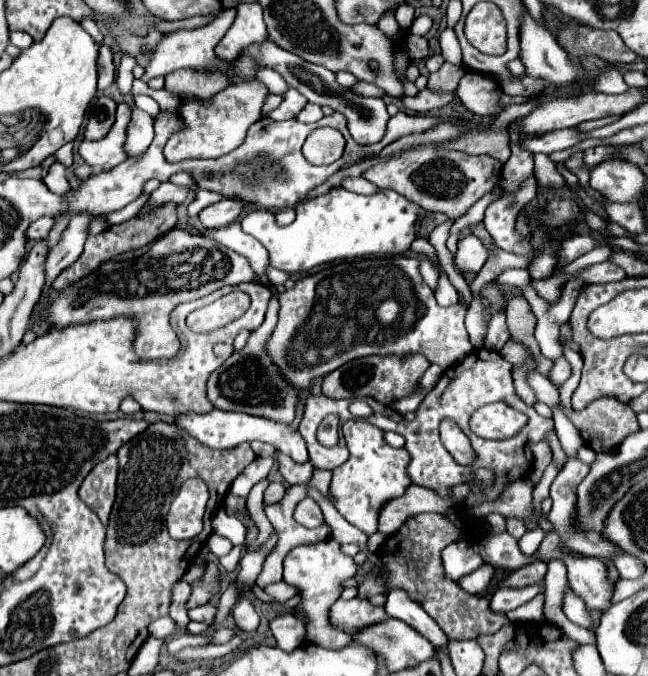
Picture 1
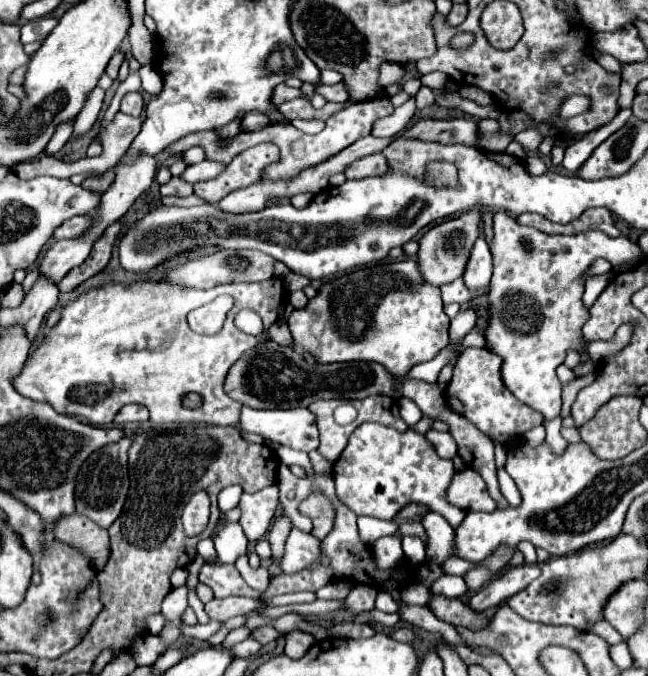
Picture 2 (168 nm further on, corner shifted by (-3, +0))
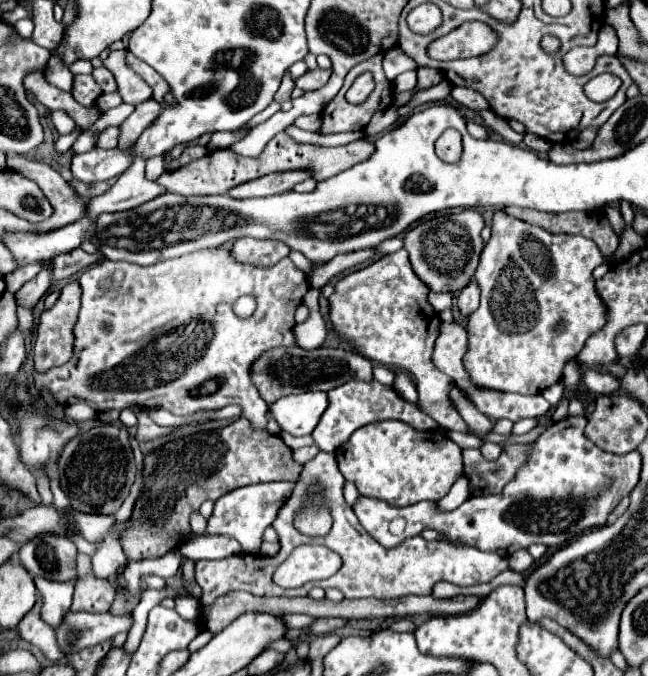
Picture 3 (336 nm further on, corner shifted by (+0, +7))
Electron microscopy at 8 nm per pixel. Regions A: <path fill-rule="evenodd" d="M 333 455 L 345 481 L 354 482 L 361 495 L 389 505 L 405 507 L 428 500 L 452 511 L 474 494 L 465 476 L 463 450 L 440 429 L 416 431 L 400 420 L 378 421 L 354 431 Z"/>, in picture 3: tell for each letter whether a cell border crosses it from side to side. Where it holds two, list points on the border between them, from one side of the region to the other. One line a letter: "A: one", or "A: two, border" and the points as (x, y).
A: two, border (464, 476), (462, 475), (437, 502)

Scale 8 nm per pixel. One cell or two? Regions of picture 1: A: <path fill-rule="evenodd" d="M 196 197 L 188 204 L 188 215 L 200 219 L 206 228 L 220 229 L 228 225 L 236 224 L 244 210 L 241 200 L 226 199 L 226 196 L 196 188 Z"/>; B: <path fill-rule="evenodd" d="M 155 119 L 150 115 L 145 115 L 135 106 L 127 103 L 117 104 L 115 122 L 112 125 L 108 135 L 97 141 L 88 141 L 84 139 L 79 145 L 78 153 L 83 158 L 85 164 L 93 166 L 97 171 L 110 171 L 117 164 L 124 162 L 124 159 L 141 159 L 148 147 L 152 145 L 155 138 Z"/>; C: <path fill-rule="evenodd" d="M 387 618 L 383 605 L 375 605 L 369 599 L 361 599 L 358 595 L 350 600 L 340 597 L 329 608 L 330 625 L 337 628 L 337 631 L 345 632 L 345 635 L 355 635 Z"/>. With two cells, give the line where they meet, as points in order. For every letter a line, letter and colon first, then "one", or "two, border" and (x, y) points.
A: two, border (225, 199), (222, 198), (207, 205), (198, 216)
B: two, border (131, 107), (130, 119), (126, 126), (126, 136), (122, 147), (126, 157)
C: one

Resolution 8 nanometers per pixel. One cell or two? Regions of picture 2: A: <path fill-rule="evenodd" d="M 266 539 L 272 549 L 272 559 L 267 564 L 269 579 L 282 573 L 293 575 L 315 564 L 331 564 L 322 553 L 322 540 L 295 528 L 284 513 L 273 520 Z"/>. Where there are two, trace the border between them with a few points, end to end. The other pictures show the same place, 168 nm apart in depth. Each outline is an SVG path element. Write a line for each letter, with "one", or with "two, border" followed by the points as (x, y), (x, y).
A: two, border (294, 527), (288, 533), (283, 548), (283, 555), (279, 565), (283, 572)

